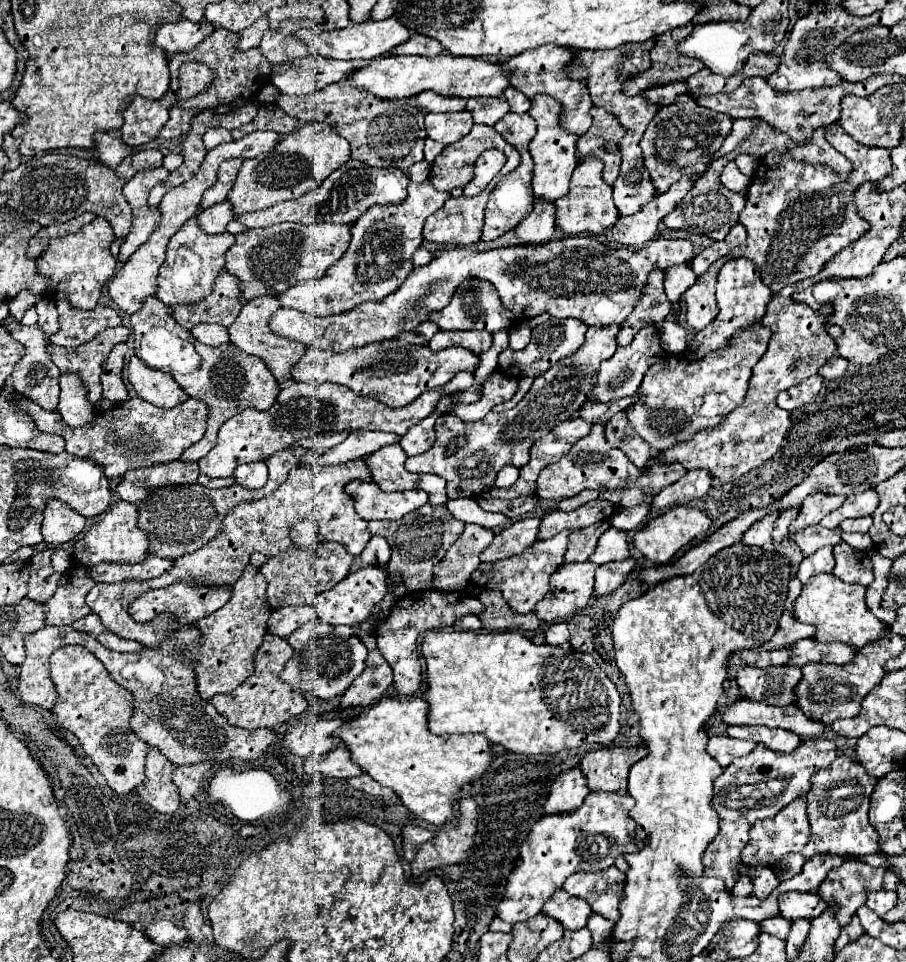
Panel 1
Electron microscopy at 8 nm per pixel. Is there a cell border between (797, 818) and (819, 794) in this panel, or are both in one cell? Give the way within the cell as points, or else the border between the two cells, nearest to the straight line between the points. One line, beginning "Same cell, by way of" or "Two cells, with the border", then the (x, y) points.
Two cells, with the border (777, 866), (783, 856), (802, 852), (809, 843), (811, 825), (809, 824), (806, 811), (806, 797)

